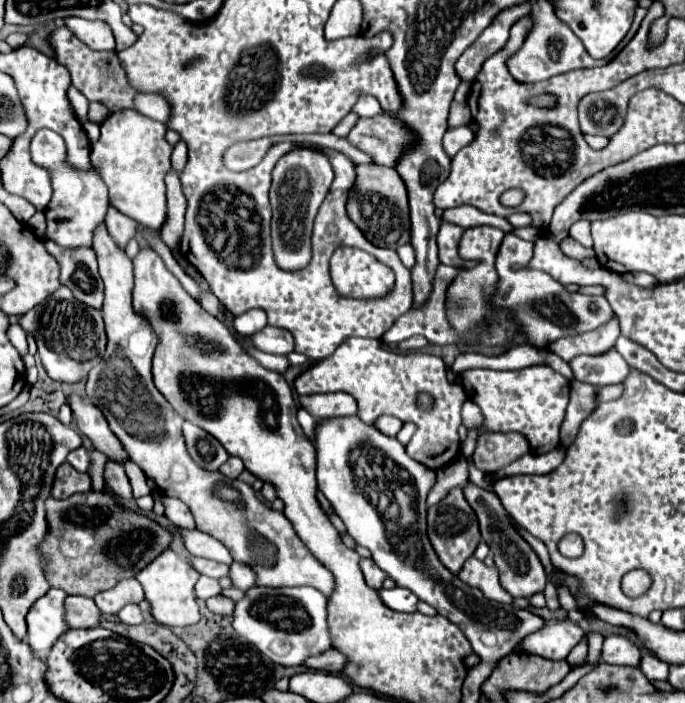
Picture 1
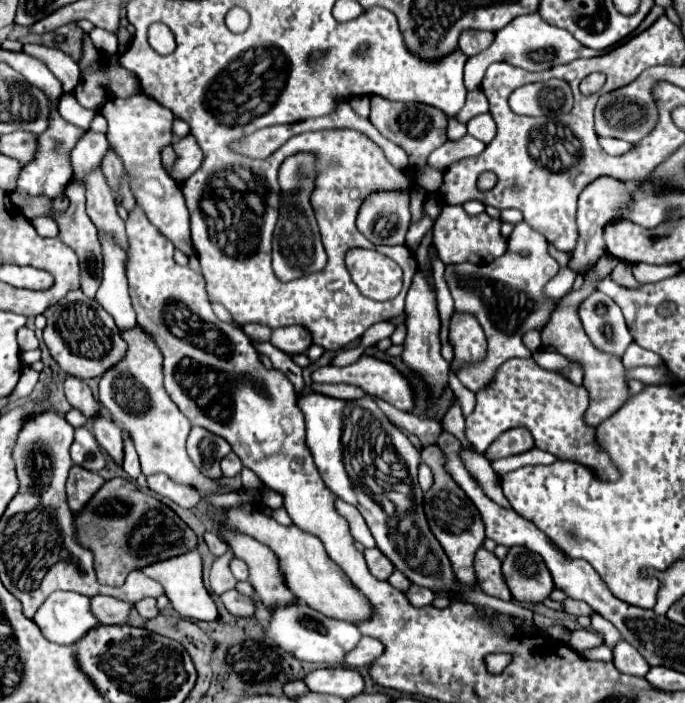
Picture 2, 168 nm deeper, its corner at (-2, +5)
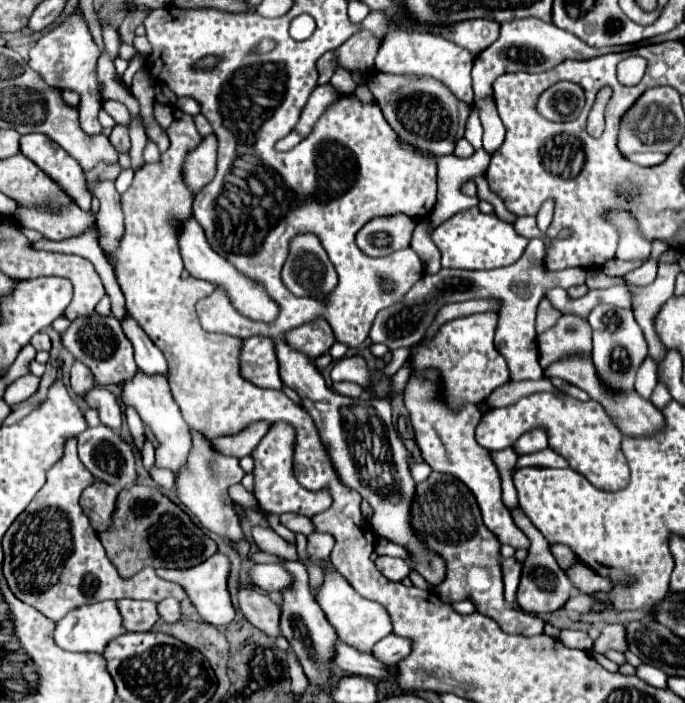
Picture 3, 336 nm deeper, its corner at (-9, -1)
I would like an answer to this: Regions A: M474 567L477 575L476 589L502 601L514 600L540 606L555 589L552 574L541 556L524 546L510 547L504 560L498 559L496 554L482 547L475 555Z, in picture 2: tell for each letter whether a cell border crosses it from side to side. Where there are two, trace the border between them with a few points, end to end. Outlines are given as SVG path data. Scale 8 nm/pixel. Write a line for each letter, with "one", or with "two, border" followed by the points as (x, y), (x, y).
A: two, border (503, 560), (501, 562), (501, 571), (512, 599)

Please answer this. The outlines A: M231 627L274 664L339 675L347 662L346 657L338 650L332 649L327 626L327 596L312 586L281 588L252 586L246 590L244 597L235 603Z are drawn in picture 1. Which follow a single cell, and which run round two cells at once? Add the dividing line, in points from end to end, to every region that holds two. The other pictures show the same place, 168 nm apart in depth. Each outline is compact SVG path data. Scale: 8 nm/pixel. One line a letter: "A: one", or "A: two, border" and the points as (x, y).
A: two, border (331, 649), (325, 649), (319, 653), (307, 656), (302, 661), (301, 666)

